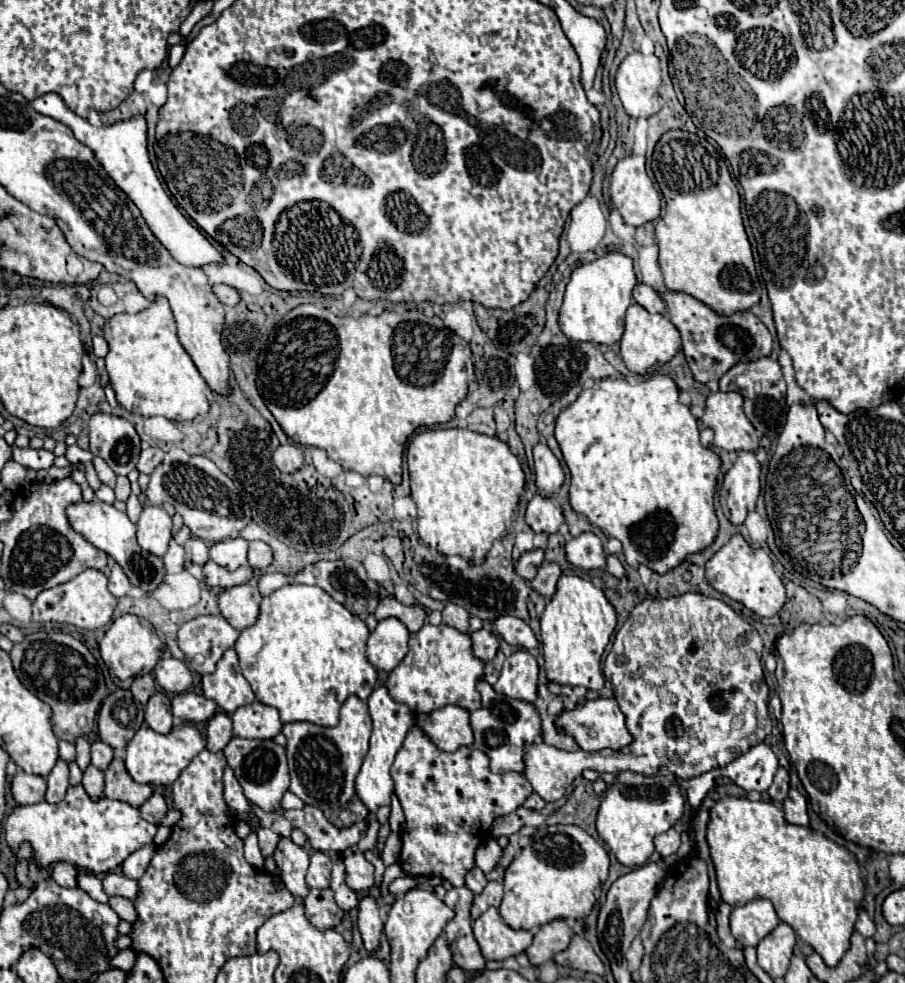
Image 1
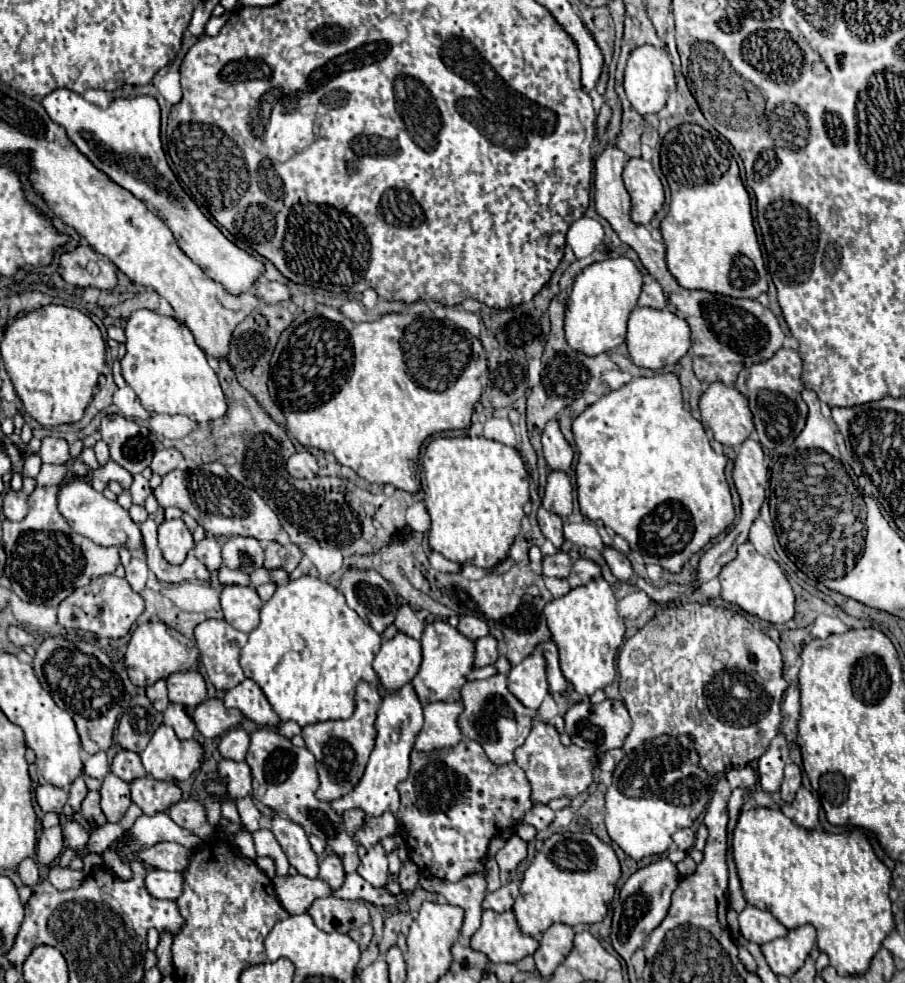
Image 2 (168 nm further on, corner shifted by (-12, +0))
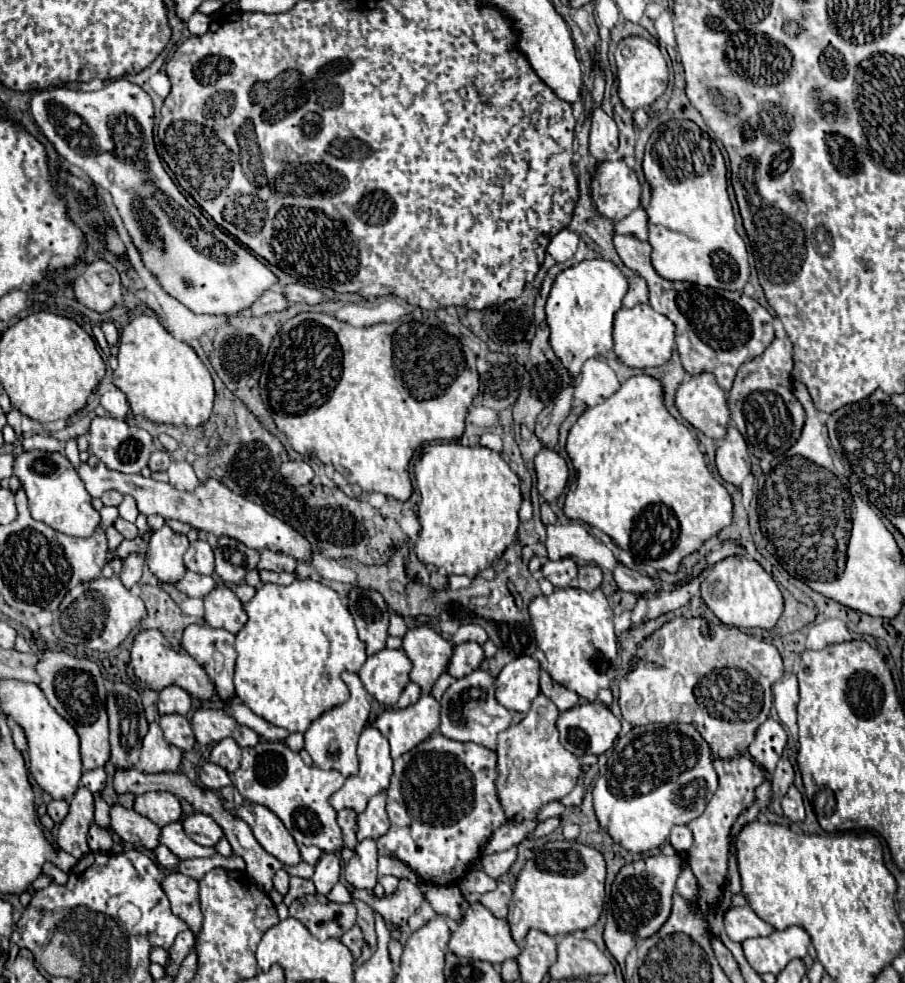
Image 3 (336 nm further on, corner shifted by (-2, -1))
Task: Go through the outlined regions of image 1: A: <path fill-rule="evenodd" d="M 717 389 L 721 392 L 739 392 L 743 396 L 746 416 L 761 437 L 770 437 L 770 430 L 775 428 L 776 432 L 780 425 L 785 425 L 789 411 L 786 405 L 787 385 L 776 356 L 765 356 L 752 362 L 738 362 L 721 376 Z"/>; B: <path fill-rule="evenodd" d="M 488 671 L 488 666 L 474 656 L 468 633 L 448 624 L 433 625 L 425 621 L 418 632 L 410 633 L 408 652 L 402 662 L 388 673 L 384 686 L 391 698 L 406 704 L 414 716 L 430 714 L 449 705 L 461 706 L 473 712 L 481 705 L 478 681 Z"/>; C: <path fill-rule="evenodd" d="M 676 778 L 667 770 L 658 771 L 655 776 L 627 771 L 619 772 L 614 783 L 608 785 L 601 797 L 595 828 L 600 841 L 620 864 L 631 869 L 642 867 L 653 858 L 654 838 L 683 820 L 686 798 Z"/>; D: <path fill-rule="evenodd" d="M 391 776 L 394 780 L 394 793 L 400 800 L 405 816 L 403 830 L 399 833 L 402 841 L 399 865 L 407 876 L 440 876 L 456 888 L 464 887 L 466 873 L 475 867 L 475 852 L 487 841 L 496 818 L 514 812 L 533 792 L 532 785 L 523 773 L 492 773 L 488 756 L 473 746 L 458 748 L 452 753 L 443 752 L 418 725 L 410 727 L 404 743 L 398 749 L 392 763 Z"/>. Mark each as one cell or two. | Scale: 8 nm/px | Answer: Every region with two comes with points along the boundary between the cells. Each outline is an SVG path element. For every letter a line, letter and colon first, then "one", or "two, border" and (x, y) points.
A: one
B: one
C: one
D: one

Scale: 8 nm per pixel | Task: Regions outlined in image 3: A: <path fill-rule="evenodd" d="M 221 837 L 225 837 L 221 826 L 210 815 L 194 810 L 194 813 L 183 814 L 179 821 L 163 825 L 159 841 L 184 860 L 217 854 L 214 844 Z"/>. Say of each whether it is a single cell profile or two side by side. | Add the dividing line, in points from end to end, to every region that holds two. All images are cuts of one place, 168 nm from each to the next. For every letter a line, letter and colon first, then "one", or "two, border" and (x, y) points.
A: two, border (181, 820), (181, 827), (190, 838), (203, 846), (213, 847)

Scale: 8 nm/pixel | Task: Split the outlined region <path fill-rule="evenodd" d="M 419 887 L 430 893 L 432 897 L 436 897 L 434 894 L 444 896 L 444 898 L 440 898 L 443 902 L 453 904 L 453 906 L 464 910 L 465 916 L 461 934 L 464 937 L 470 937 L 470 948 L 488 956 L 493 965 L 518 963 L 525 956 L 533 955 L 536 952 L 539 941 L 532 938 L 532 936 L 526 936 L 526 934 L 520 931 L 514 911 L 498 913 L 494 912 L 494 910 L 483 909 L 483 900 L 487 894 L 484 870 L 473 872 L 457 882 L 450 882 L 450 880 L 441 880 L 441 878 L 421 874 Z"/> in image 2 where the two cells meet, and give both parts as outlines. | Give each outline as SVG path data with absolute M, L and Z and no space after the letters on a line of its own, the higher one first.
M484 870L473 872L472 874L461 878L461 880L458 880L457 882L450 882L450 880L441 880L441 878L421 874L419 887L430 893L430 896L432 897L436 897L434 894L444 896L444 898L440 898L443 902L453 904L453 906L457 906L464 910L465 916L463 926L461 928L461 934L464 937L472 937L474 932L480 928L481 915L483 913L482 904L484 897L487 894L487 882Z
M483 909L481 925L473 936L469 938L470 948L482 952L488 956L493 965L502 963L518 963L525 956L533 955L539 946L539 941L526 936L520 931L514 911L494 912L494 910Z

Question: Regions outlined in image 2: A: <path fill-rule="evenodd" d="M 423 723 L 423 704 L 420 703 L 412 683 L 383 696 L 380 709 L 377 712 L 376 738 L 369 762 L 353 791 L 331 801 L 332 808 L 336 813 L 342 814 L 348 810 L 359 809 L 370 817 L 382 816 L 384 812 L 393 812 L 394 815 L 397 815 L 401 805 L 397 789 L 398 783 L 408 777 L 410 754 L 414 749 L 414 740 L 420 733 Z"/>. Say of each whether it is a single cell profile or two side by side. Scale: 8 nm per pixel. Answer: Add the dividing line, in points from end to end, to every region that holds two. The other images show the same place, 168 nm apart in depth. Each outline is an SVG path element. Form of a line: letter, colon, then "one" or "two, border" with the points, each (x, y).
A: one

